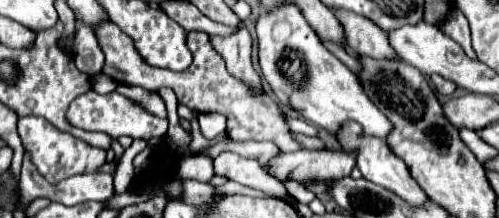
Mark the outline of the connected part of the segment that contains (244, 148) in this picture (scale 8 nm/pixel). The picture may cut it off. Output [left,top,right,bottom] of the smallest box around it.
[206,140,280,166]

